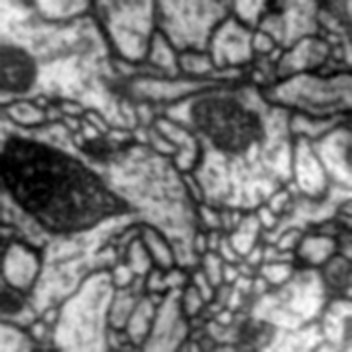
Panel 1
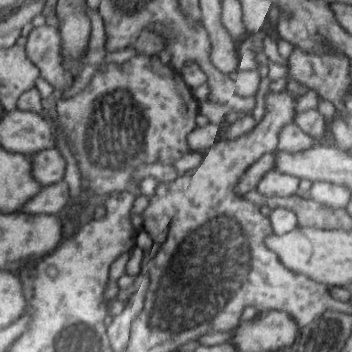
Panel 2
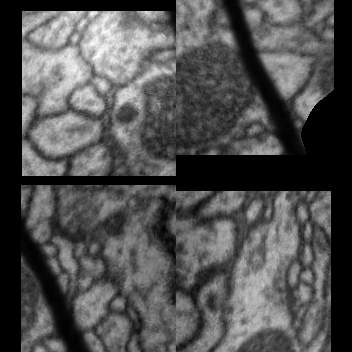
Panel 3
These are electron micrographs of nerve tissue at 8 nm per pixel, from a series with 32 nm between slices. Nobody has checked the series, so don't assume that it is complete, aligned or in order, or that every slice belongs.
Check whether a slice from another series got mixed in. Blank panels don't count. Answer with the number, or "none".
none

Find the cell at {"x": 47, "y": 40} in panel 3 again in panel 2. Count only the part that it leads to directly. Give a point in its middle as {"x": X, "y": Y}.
{"x": 3, "y": 35}

